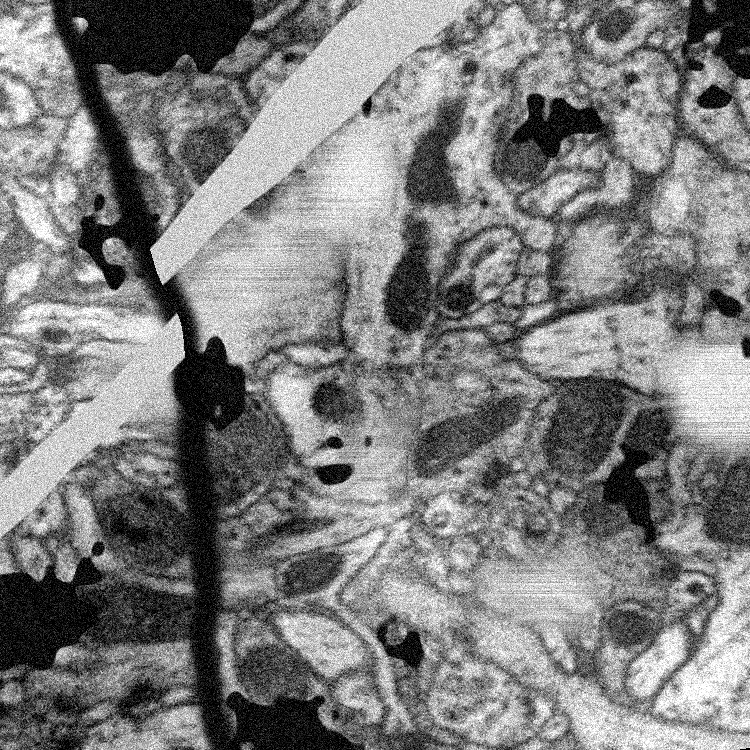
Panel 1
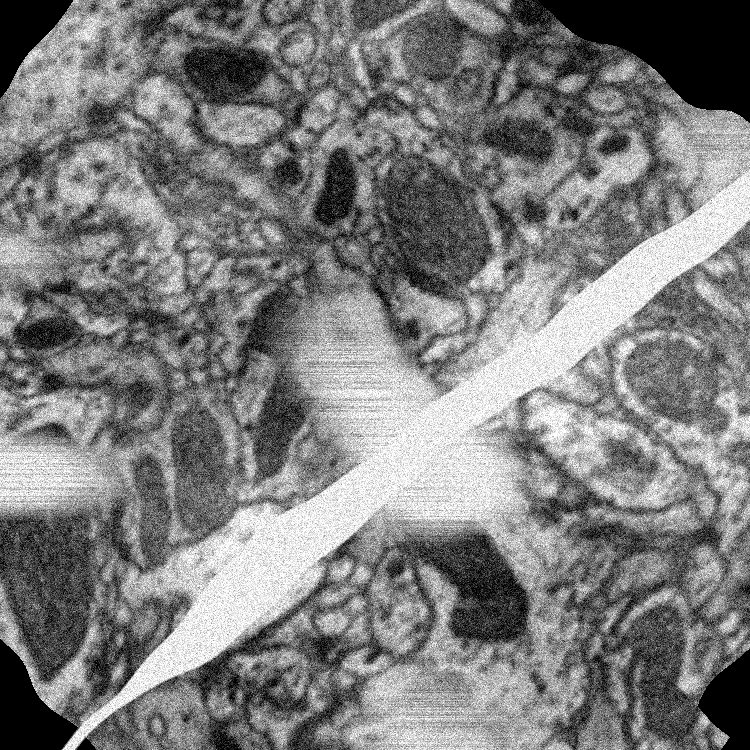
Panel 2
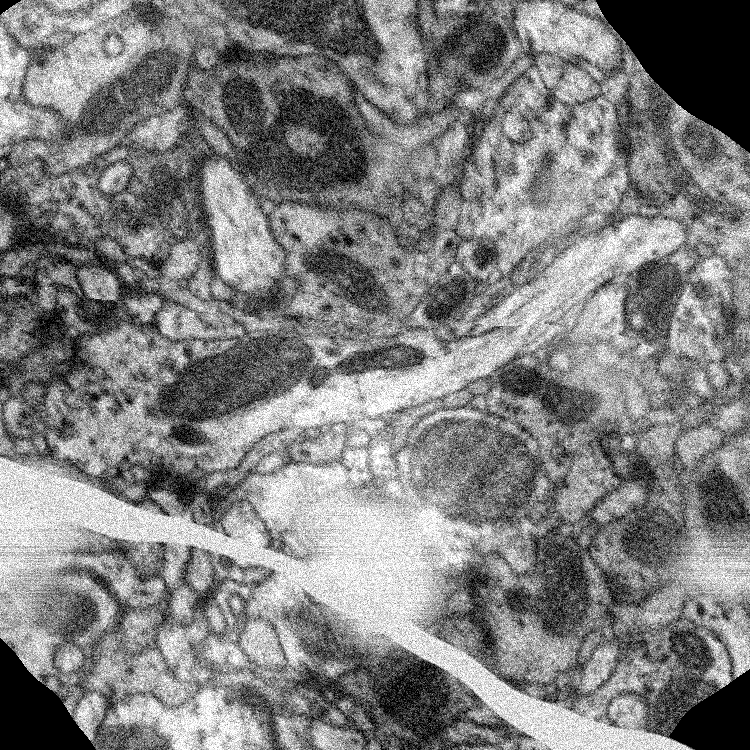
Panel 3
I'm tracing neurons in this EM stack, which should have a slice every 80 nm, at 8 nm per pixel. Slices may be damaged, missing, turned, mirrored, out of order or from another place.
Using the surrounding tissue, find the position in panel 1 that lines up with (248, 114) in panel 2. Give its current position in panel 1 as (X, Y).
(291, 634)

